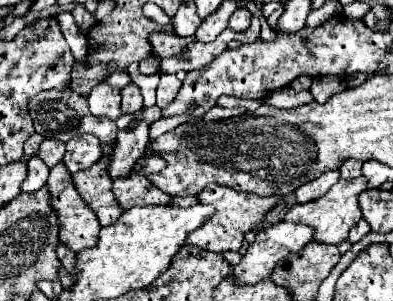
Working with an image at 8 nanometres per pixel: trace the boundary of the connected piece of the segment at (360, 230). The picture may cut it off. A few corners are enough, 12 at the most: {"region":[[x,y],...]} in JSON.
{"region":[[365,220],[349,232],[349,242],[359,242],[371,228]]}

